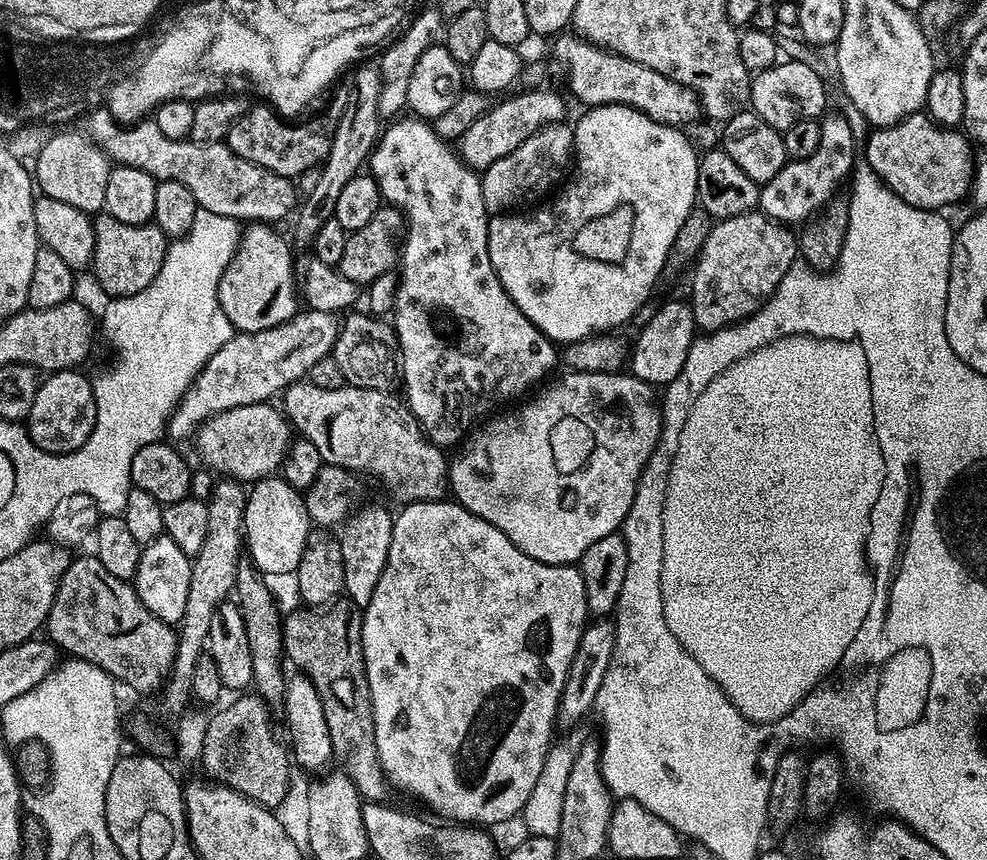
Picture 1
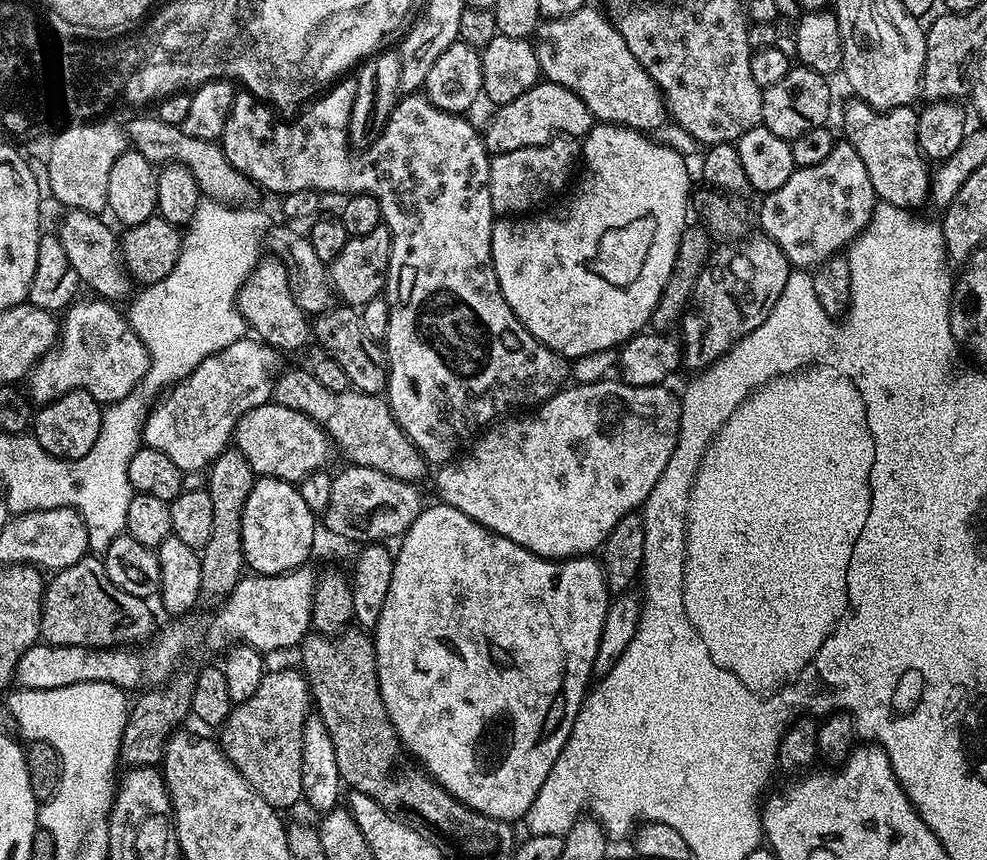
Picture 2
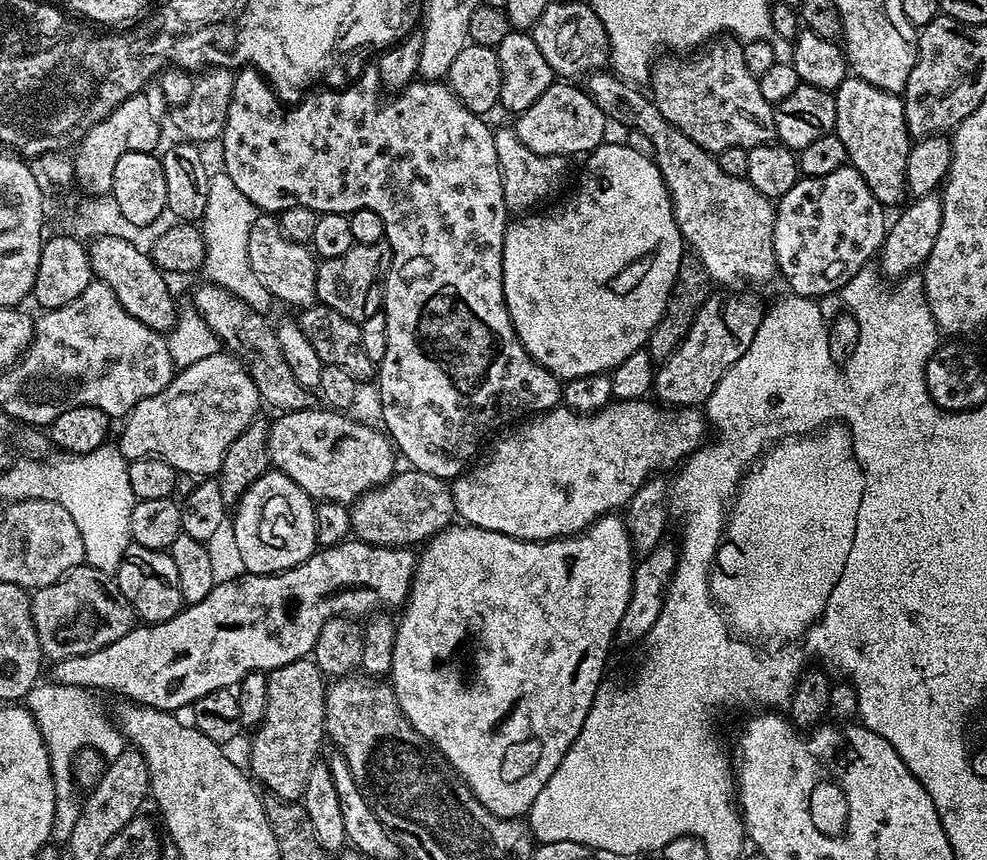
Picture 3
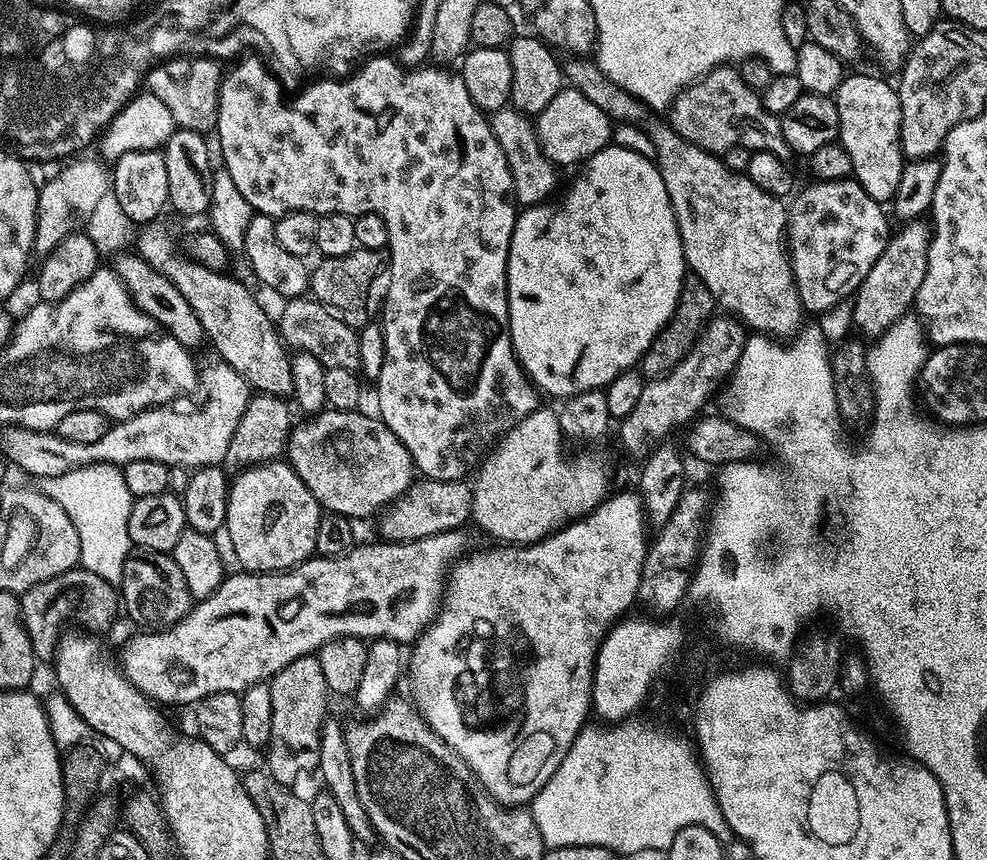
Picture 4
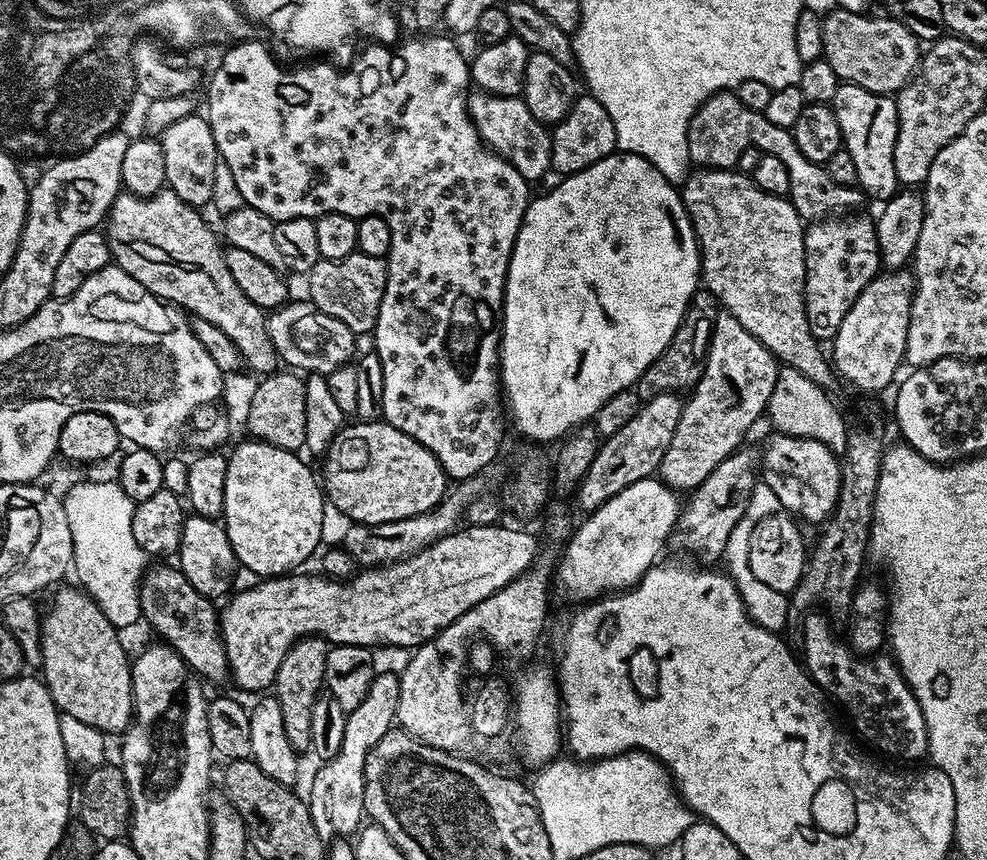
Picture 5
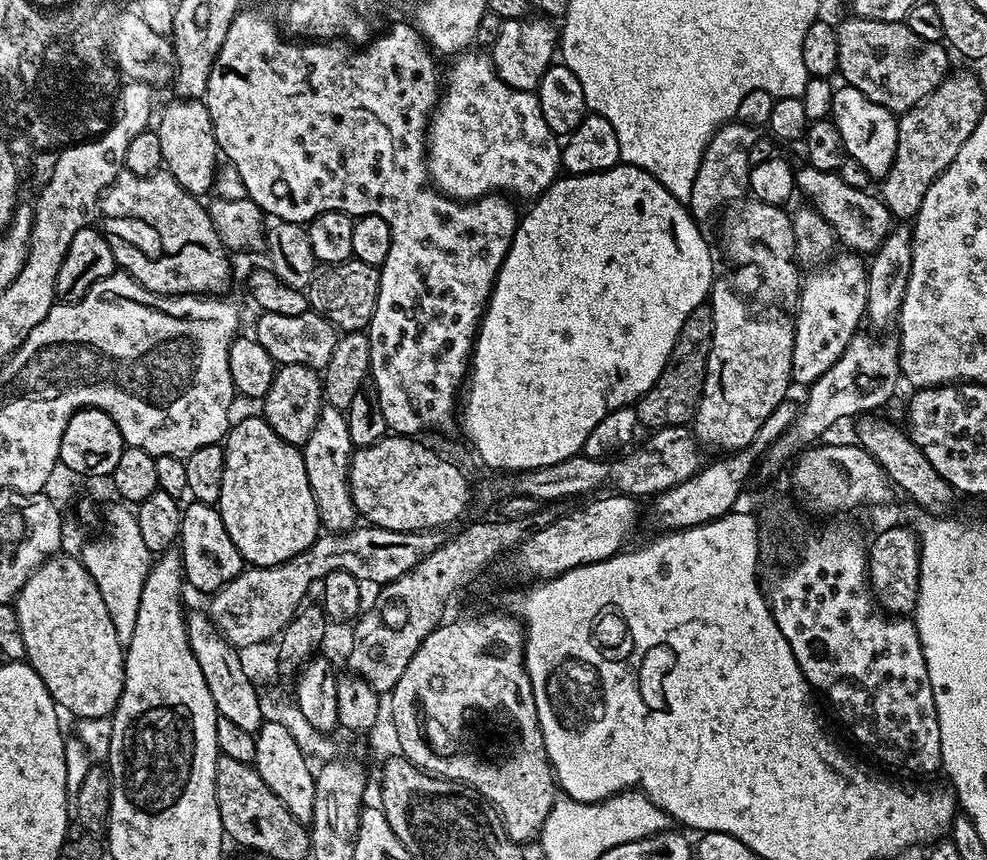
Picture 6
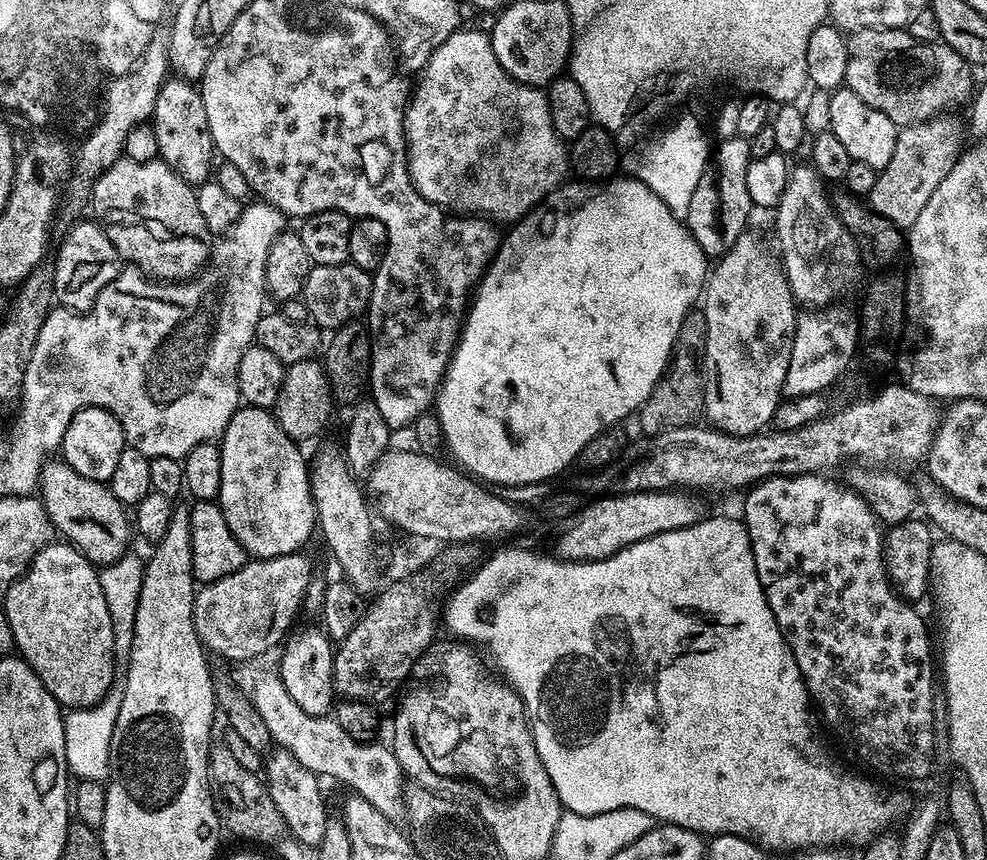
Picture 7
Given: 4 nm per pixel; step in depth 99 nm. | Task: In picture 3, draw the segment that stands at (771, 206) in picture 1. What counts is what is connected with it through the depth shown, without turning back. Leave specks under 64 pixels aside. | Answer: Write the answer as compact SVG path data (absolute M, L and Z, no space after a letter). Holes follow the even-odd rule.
M845 166L834 170L834 174L822 174L822 178L805 176L796 181L786 194L775 201L774 218L774 258L779 275L789 284L791 295L821 298L836 292L839 288L847 289L852 279L869 267L868 260L877 255L884 246L886 222L884 224L885 205L874 198L870 186L858 174L858 170Z

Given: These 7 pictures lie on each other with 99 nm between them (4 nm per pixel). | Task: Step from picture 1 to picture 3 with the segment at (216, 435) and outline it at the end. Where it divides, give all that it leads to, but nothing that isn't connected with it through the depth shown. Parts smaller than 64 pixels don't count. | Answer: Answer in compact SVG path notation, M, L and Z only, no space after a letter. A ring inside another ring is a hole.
M315 407L303 408L297 412L286 412L280 415L277 415L277 420L274 419L271 421L270 427L268 429L268 458L273 469L280 471L282 474L286 474L289 478L297 484L300 489L311 496L313 501L319 502L321 500L333 500L339 504L351 505L360 496L366 495L366 493L374 488L379 487L387 483L391 479L394 473L397 471L398 466L396 466L396 460L398 461L398 453L389 437L385 435L379 427L371 428L368 424L363 424L360 420L351 420L348 417L348 414L345 414L340 410L319 410L316 412Z

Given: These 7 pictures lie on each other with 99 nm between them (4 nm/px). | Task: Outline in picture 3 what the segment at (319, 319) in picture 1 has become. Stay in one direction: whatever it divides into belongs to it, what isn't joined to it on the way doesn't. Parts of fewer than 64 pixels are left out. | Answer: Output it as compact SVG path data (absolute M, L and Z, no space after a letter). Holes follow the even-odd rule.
M221 351L207 358L199 359L190 366L179 369L162 391L142 398L123 421L118 447L125 460L137 460L147 456L156 456L166 460L177 472L190 473L197 478L208 478L219 473L222 458L246 426L257 417L262 401L248 374L247 365L241 363L232 353Z

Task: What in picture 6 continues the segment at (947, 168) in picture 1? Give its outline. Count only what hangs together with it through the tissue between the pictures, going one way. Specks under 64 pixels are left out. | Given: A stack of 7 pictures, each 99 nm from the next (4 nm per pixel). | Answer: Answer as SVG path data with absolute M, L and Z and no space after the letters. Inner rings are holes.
M840 86L833 94L830 119L838 126L838 134L842 134L848 156L859 162L870 178L883 178L896 157L898 126L893 112L886 110L886 106L878 106L878 102L870 102L862 90Z

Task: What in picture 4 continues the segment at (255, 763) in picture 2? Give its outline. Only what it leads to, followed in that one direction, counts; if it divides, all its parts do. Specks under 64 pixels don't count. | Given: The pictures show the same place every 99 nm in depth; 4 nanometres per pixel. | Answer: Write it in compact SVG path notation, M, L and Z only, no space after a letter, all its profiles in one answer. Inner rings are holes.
M319 655L294 658L290 666L272 677L268 689L270 702L274 705L274 726L271 742L266 749L266 768L279 784L292 786L299 776L304 776L307 772L315 773L318 769L320 731L329 715L328 700L330 701Z

